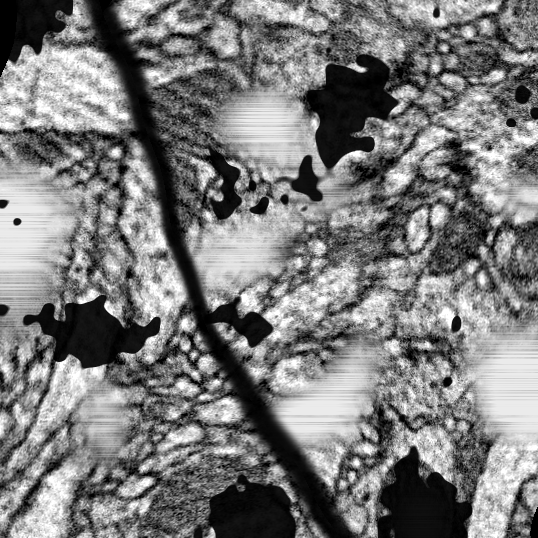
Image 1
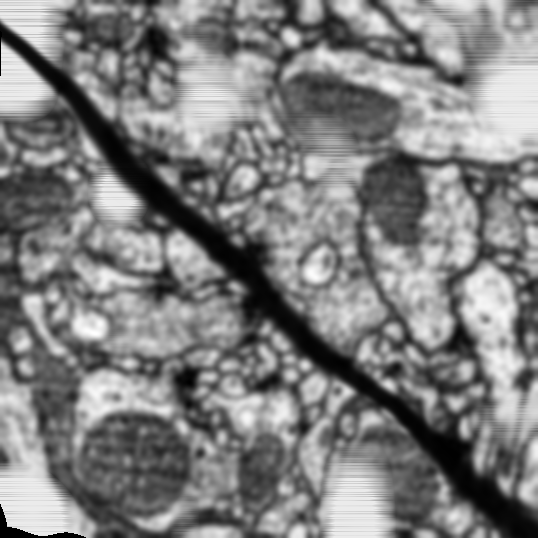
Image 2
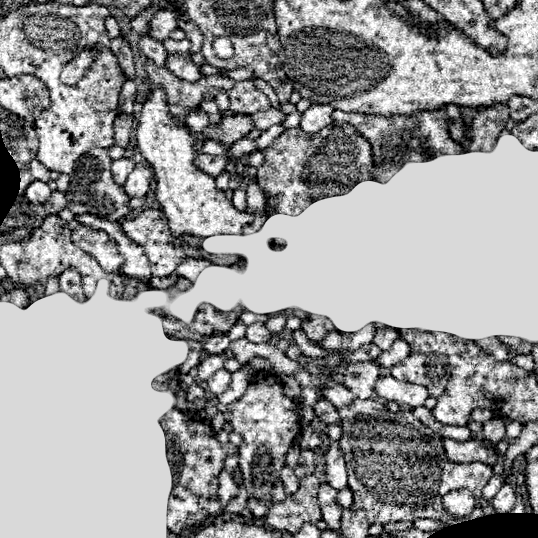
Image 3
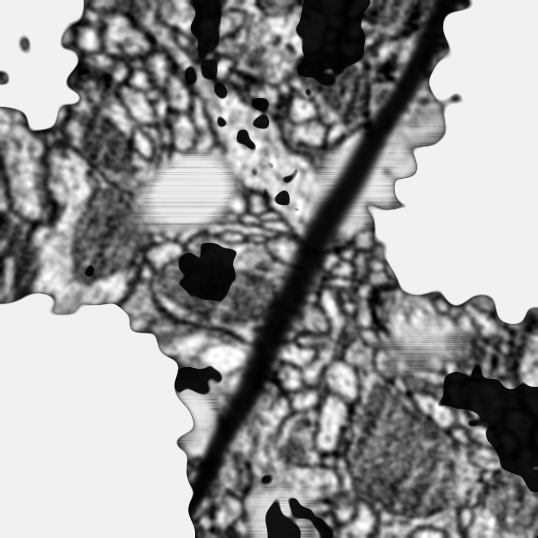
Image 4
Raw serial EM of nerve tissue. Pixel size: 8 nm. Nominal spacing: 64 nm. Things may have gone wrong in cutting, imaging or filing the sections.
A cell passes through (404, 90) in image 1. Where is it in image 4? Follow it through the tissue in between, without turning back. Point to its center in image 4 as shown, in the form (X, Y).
(184, 135)

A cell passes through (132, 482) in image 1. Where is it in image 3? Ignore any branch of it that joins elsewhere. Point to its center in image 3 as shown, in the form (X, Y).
(472, 451)

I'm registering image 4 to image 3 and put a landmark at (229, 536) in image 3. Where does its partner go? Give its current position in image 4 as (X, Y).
(534, 349)

